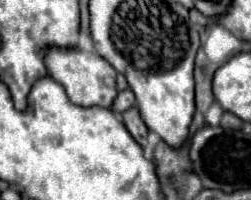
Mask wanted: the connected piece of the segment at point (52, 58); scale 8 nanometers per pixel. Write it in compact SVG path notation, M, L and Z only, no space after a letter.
M50 48L46 54L48 74L66 88L68 98L76 106L102 106L110 108L118 90L116 90L116 70L102 58L86 50L76 48Z

